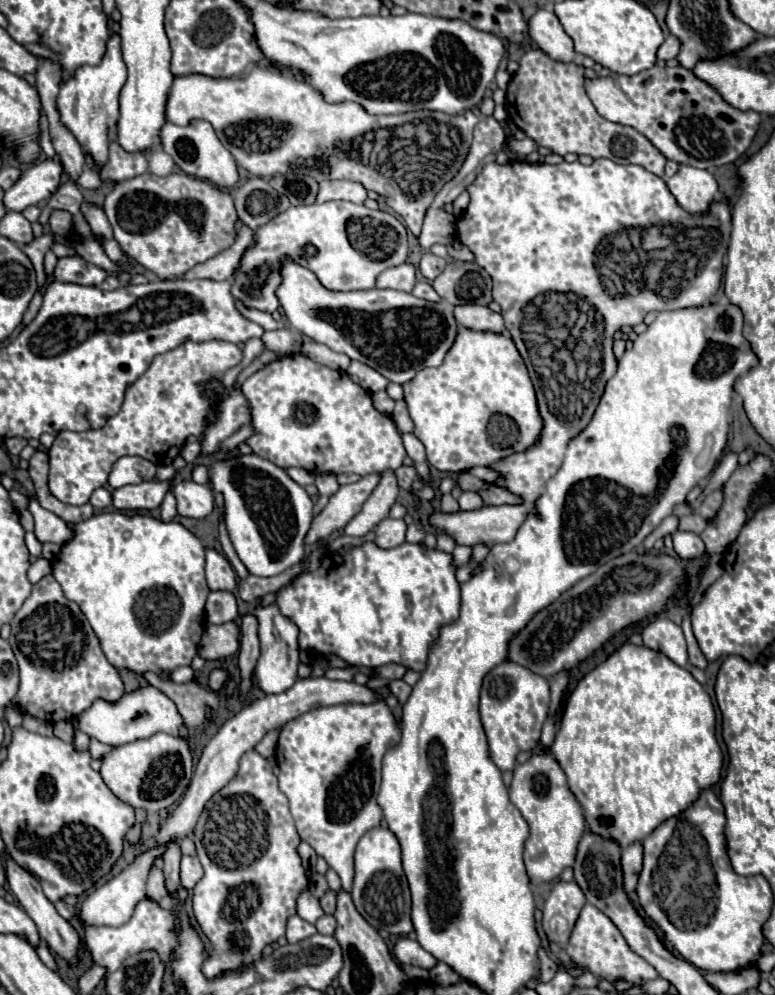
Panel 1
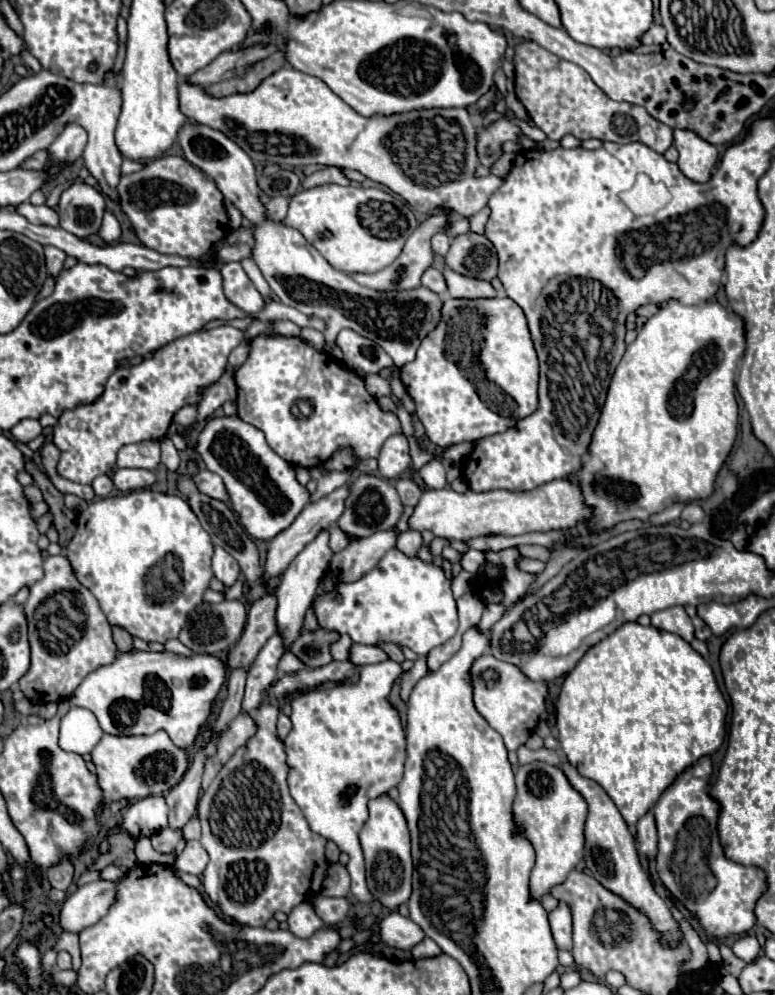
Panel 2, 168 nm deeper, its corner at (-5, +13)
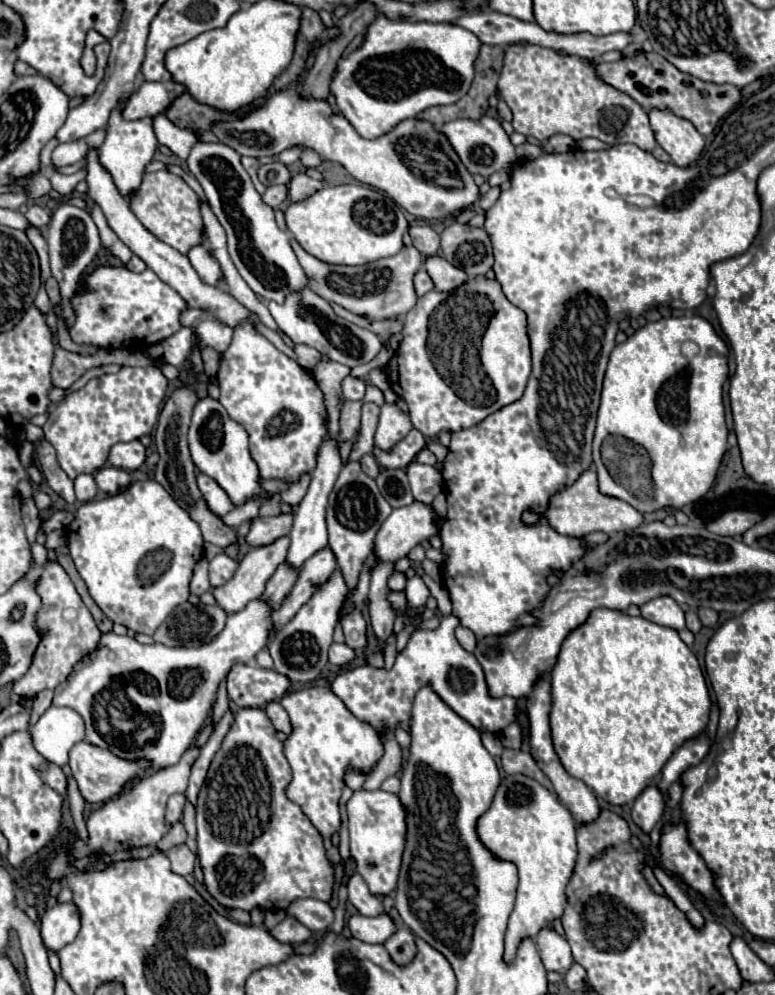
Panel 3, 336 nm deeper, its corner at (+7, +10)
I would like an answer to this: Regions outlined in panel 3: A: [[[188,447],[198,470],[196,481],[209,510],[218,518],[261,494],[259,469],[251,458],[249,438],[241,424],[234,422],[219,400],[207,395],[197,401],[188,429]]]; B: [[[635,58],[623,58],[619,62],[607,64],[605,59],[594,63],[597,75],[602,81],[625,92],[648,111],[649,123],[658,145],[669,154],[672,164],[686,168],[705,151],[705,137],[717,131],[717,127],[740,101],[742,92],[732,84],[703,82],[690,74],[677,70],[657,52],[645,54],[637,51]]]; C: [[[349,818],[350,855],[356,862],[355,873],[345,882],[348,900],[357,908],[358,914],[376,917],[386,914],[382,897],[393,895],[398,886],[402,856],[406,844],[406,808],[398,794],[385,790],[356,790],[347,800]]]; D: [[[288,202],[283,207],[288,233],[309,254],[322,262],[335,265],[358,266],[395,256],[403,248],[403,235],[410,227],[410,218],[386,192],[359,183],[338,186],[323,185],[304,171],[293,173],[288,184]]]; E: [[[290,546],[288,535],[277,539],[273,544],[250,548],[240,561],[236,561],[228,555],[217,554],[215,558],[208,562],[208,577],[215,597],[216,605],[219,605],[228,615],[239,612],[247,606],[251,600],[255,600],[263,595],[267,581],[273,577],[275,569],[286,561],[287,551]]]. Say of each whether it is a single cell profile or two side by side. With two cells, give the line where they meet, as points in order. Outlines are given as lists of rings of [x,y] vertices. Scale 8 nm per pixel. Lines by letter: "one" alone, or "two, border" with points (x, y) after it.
A: two, border (200, 473), (208, 475), (235, 505)
B: two, border (648, 111), (652, 108), (669, 108), (676, 115), (688, 119), (704, 137)
C: two, border (354, 873), (357, 873), (368, 889), (380, 898)
D: two, border (324, 187), (321, 187), (300, 201), (288, 202)
E: two, border (238, 561), (236, 569), (229, 579), (222, 585), (212, 587)

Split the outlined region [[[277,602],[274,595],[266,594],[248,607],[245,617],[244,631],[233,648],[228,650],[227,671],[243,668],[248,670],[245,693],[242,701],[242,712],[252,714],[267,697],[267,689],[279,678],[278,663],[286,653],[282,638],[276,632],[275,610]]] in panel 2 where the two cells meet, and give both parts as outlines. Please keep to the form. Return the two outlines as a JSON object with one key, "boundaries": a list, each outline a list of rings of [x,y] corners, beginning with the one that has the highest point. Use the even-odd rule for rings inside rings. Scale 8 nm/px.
{"boundaries":[[[[266,594],[248,607],[244,631],[233,648],[228,650],[227,671],[243,668],[249,670],[259,650],[267,640],[275,635],[275,610],[277,602],[274,595]]],[[[277,632],[267,640],[250,666],[247,674],[242,712],[252,714],[267,697],[267,689],[279,678],[278,663],[286,653]]]]}

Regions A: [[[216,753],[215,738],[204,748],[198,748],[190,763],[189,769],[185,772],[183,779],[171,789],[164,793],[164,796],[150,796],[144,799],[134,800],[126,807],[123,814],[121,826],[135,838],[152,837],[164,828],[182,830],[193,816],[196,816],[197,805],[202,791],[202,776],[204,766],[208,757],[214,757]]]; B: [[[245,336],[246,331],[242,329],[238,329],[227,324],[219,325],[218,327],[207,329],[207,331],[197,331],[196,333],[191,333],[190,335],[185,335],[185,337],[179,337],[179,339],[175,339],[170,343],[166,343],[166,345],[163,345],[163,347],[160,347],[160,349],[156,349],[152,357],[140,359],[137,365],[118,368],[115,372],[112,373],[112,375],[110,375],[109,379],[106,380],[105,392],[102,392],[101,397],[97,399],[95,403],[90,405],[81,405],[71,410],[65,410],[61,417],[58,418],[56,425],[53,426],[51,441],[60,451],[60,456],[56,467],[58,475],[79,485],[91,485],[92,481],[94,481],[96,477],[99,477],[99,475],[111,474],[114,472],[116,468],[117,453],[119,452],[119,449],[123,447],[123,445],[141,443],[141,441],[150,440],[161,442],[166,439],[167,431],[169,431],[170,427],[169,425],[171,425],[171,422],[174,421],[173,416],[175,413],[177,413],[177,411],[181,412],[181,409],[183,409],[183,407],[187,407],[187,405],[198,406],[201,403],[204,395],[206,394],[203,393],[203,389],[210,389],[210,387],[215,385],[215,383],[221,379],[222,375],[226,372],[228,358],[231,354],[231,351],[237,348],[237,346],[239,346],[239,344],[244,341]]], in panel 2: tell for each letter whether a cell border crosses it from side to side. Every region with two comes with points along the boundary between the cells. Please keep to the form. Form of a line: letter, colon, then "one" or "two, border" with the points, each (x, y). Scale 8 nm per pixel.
A: two, border (164, 796), (164, 801), (167, 805), (168, 827)
B: one

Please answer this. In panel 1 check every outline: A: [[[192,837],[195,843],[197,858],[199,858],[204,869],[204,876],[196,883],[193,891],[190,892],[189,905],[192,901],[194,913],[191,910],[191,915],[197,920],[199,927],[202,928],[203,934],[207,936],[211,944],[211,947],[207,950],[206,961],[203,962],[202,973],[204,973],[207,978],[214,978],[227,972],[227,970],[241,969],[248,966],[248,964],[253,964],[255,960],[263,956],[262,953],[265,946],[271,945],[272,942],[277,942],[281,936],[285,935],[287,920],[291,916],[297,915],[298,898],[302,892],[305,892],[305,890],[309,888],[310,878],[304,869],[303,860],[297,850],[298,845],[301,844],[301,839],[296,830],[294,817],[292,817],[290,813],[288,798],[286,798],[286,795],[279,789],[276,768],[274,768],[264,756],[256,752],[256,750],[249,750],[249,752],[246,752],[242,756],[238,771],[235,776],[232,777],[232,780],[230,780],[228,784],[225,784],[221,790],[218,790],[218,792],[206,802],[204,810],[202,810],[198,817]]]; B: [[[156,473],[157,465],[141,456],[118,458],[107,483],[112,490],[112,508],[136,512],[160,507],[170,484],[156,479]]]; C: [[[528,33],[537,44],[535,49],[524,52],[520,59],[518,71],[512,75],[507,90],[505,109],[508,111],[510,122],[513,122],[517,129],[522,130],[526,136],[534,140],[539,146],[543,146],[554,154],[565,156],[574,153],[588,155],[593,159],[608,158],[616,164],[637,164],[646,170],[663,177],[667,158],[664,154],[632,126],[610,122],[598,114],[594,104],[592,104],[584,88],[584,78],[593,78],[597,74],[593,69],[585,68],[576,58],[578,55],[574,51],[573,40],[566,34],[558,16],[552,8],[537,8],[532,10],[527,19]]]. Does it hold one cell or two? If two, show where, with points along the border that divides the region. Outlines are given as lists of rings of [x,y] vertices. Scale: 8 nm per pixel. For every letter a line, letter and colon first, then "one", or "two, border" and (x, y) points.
A: one
B: two, border (155, 479), (128, 483), (112, 490)
C: two, border (536, 48), (560, 61), (575, 60)

